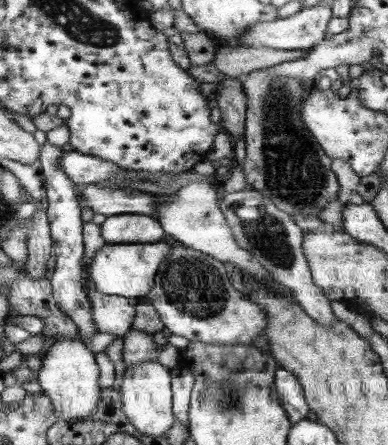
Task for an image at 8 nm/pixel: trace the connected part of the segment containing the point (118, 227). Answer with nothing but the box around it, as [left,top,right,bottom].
[100,214,166,244]

